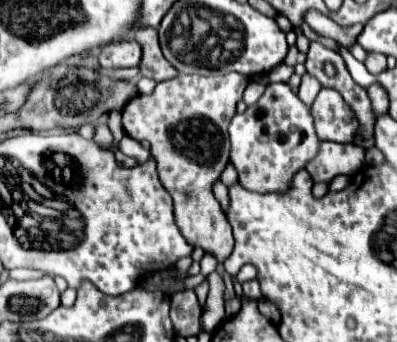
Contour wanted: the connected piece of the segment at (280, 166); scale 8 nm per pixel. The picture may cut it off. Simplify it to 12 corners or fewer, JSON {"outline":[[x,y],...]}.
{"outline":[[269,83],[229,125],[239,183],[285,193],[321,143],[311,107]]}

